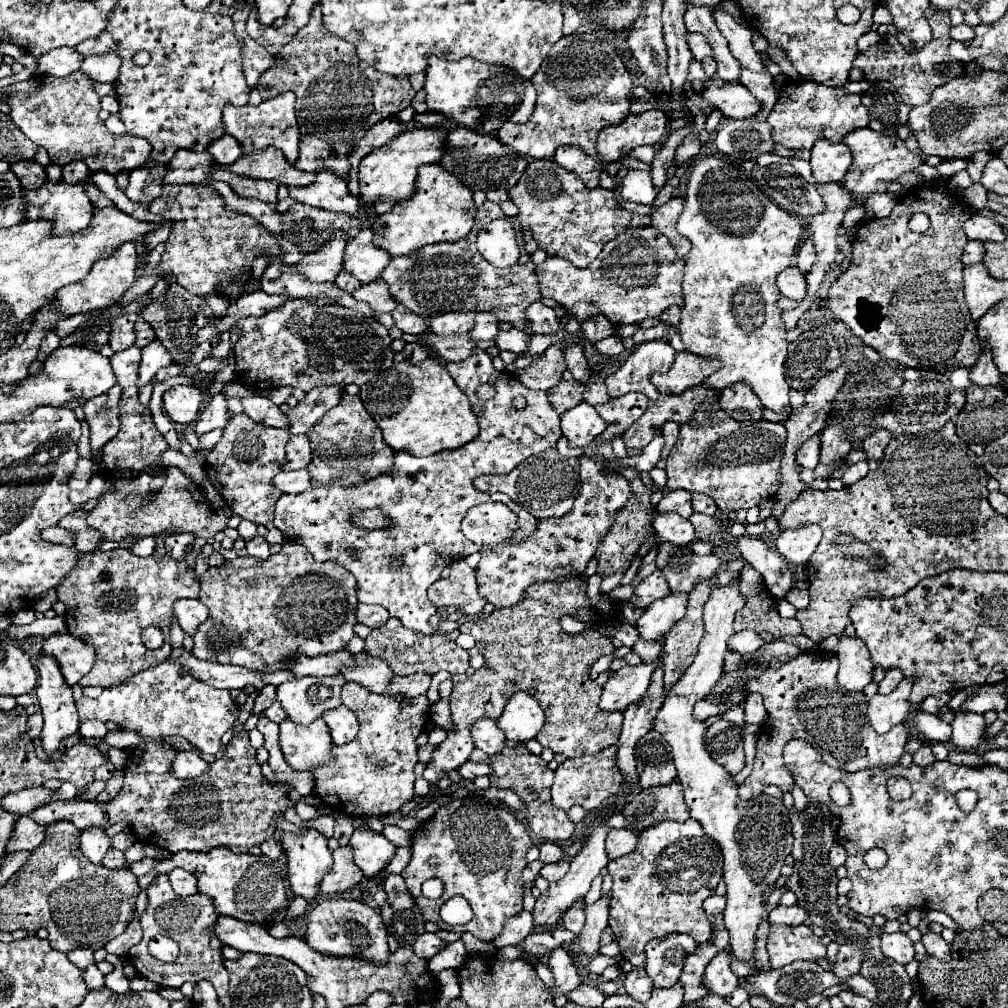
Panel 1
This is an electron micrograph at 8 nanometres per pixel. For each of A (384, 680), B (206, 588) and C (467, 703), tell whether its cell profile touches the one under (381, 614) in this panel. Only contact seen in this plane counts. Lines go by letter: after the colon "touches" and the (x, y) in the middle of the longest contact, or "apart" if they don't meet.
A: apart
B: touches (355, 613)
C: apart

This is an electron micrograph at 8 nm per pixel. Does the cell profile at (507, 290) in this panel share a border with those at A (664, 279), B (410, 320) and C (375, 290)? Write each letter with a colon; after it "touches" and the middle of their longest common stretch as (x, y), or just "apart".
A: touches (538, 281)
B: touches (413, 311)
C: touches (388, 290)

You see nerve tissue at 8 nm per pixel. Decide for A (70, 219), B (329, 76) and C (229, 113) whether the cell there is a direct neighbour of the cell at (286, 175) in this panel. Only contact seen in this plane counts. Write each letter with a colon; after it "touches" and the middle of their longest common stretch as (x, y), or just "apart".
A: apart
B: touches (303, 169)
C: touches (272, 147)

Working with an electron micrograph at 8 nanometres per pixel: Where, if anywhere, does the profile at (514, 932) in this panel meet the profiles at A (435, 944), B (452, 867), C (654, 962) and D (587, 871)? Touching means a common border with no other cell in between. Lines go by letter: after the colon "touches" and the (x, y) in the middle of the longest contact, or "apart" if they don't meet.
A: apart
B: touches (505, 923)
C: apart
D: touches (533, 921)

